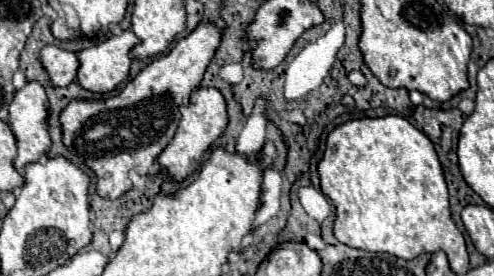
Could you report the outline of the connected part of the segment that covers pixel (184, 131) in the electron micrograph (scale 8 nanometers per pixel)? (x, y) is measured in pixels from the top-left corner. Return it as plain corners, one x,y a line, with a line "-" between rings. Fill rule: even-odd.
197,88
191,94
191,102
181,108
181,116
183,118
179,122
179,128
177,128
173,140
169,142
169,146
159,156
161,166
175,180
183,180
183,176
191,176
195,172
195,168
201,164
203,154
207,152
207,148
225,132
227,122
229,122
227,102
217,88

